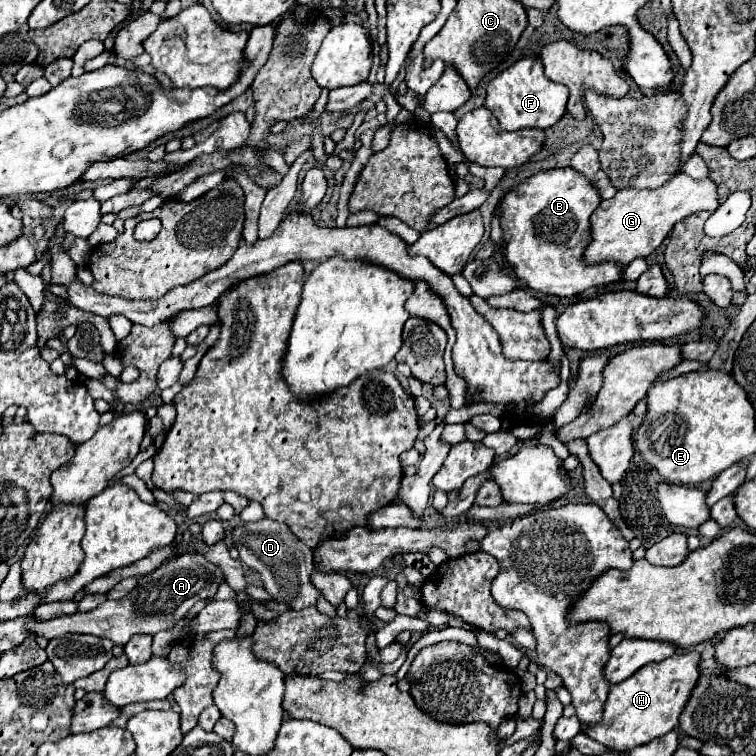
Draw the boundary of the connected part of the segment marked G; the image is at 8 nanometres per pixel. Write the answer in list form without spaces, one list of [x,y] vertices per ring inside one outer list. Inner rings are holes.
[[[679,173],[657,189],[619,189],[615,197],[603,201],[593,213],[593,241],[585,249],[583,257],[587,263],[615,261],[621,265],[629,265],[635,257],[647,257],[649,253],[653,253],[677,221],[699,211],[713,211],[715,207],[717,185],[711,181],[709,175],[703,179],[691,179],[689,175]]]

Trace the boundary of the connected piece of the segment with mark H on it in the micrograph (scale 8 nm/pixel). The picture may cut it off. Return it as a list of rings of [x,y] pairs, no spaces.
[[[679,651],[675,657],[661,663],[649,663],[629,679],[613,685],[609,699],[605,701],[603,719],[597,725],[585,727],[583,733],[615,751],[627,751],[663,737],[679,723],[679,713],[699,679],[699,659],[701,655],[695,651]]]

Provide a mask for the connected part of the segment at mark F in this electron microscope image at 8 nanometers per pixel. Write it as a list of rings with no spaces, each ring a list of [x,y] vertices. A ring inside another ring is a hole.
[[[527,55],[489,81],[485,107],[497,117],[505,131],[517,131],[525,127],[549,129],[565,115],[567,97],[569,89],[549,81],[543,73],[543,63],[537,57]]]

